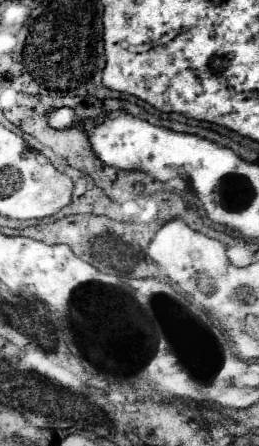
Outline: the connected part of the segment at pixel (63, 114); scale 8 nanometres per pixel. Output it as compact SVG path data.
M61 107L61 109L53 109L51 115L49 115L49 125L55 127L55 129L65 129L69 125L79 125L79 121L75 119L73 111L67 109L67 107Z

